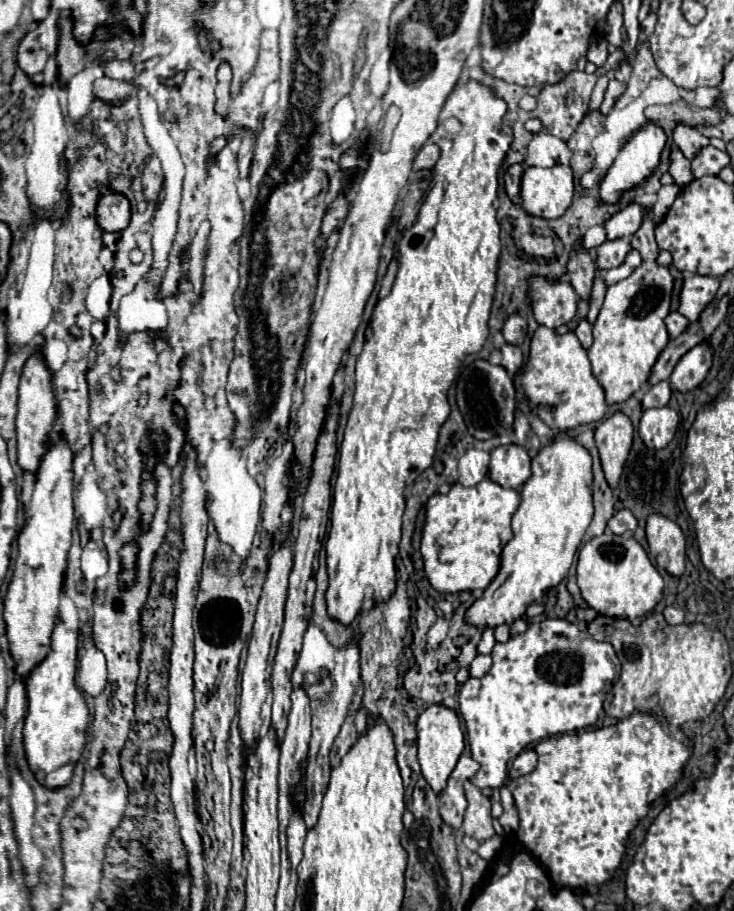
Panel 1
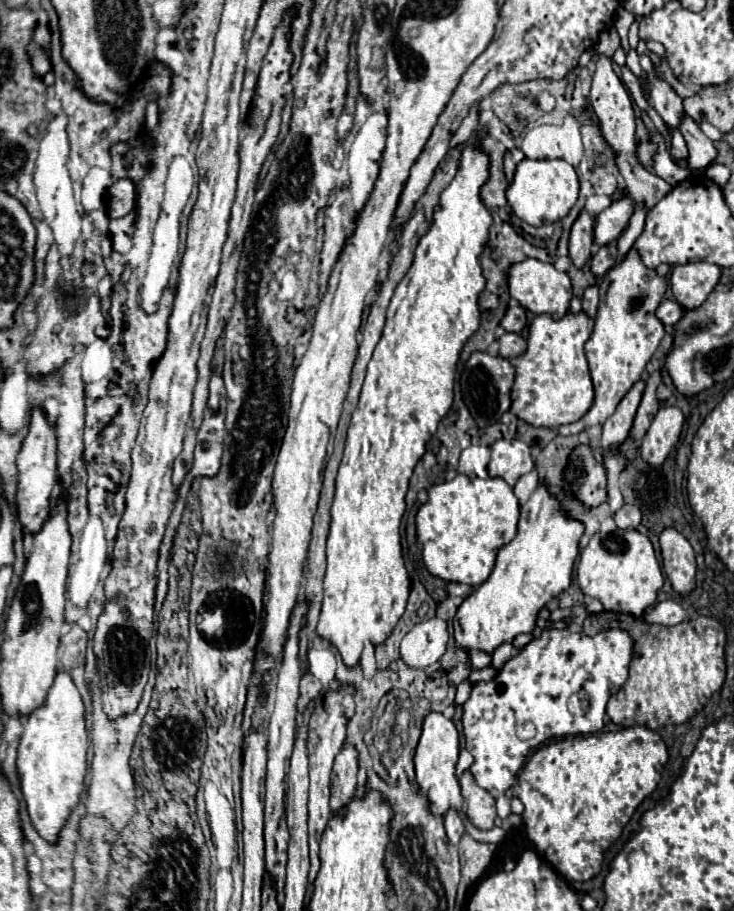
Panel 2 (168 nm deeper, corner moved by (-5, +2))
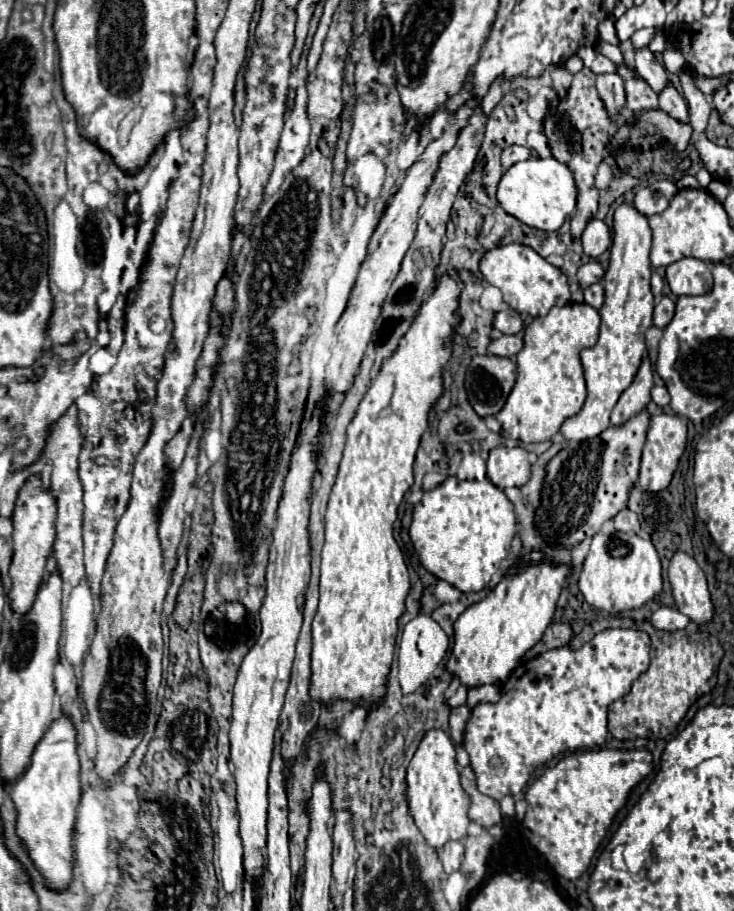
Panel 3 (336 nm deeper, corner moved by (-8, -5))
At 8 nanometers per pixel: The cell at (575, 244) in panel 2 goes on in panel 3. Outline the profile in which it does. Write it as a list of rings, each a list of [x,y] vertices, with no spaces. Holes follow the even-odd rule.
[[[582,68],[578,74],[574,74],[574,80],[568,88],[566,100],[558,104],[558,108],[552,110],[552,114],[544,120],[544,134],[550,140],[552,156],[564,164],[570,166],[576,186],[578,186],[578,206],[572,216],[572,238],[580,240],[586,224],[592,220],[592,216],[598,210],[598,190],[594,186],[594,174],[602,160],[602,154],[606,152],[606,144],[610,142],[610,126],[612,120],[608,112],[604,110],[604,104],[596,92],[596,74],[588,68]]]

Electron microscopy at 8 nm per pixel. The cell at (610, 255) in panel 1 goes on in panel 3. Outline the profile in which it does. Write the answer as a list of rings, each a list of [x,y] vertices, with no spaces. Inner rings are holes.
[[[590,260],[590,262],[586,262],[586,264],[578,270],[580,286],[582,286],[582,288],[588,288],[588,286],[592,286],[594,282],[602,280],[604,274],[606,274],[604,266],[602,266],[598,260]]]

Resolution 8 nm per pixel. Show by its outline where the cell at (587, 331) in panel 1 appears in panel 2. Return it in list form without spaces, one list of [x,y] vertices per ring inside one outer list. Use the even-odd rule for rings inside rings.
[[[591,285],[583,293],[583,311],[589,317],[595,317],[597,315],[597,305],[599,305],[599,289],[597,289],[597,285]]]

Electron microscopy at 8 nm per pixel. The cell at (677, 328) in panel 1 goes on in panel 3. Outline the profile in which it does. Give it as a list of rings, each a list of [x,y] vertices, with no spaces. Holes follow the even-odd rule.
[[[664,296],[654,308],[654,326],[666,328],[670,324],[672,316],[674,316],[674,302],[668,296]]]

